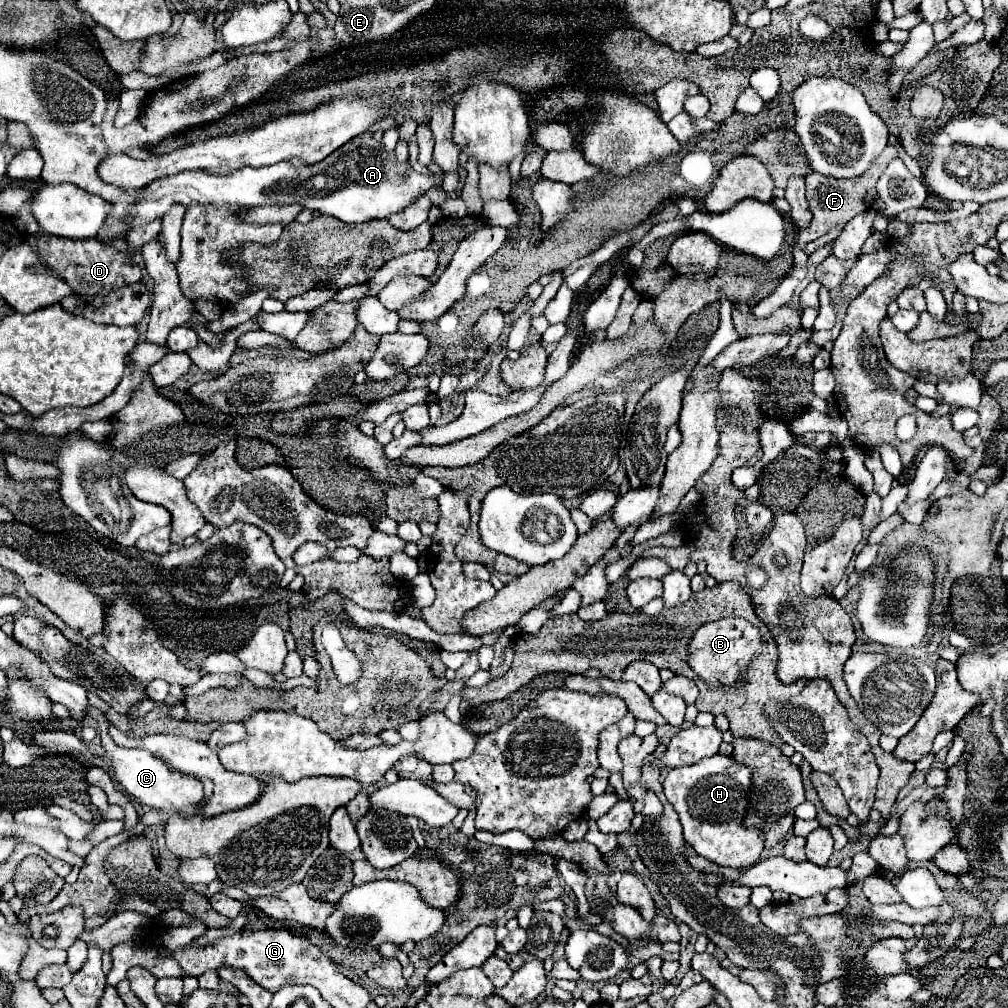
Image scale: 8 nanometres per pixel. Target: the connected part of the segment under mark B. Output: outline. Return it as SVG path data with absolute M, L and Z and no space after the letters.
M724 618L708 622L700 626L690 640L688 664L708 686L722 688L726 684L730 688L736 688L740 676L744 674L744 668L748 668L750 664L750 658L760 652L760 644L762 636L758 628L744 618Z

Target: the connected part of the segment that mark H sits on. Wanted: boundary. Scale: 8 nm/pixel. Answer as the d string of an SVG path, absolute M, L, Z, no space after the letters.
M716 754L704 758L692 766L674 768L664 780L664 794L668 802L680 816L684 830L684 840L696 850L696 854L708 858L718 866L728 868L750 868L758 862L764 838L760 830L746 830L742 818L746 812L746 794L750 790L752 770L744 764L738 764L732 756Z

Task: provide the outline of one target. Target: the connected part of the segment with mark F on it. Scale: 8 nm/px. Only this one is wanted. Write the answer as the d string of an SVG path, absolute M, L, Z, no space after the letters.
M886 146L884 152L876 158L876 162L864 174L860 174L860 178L838 180L838 178L828 178L824 174L810 172L806 176L806 198L810 202L810 210L812 210L814 218L812 218L812 222L806 228L799 230L798 247L804 251L804 244L806 242L824 236L828 230L832 230L836 226L842 226L848 220L852 220L856 214L868 210L874 204L874 200L878 198L878 194L876 194L876 182L878 182L880 174L884 172L884 168L888 166L888 162L892 158L898 158L898 148L896 146Z

